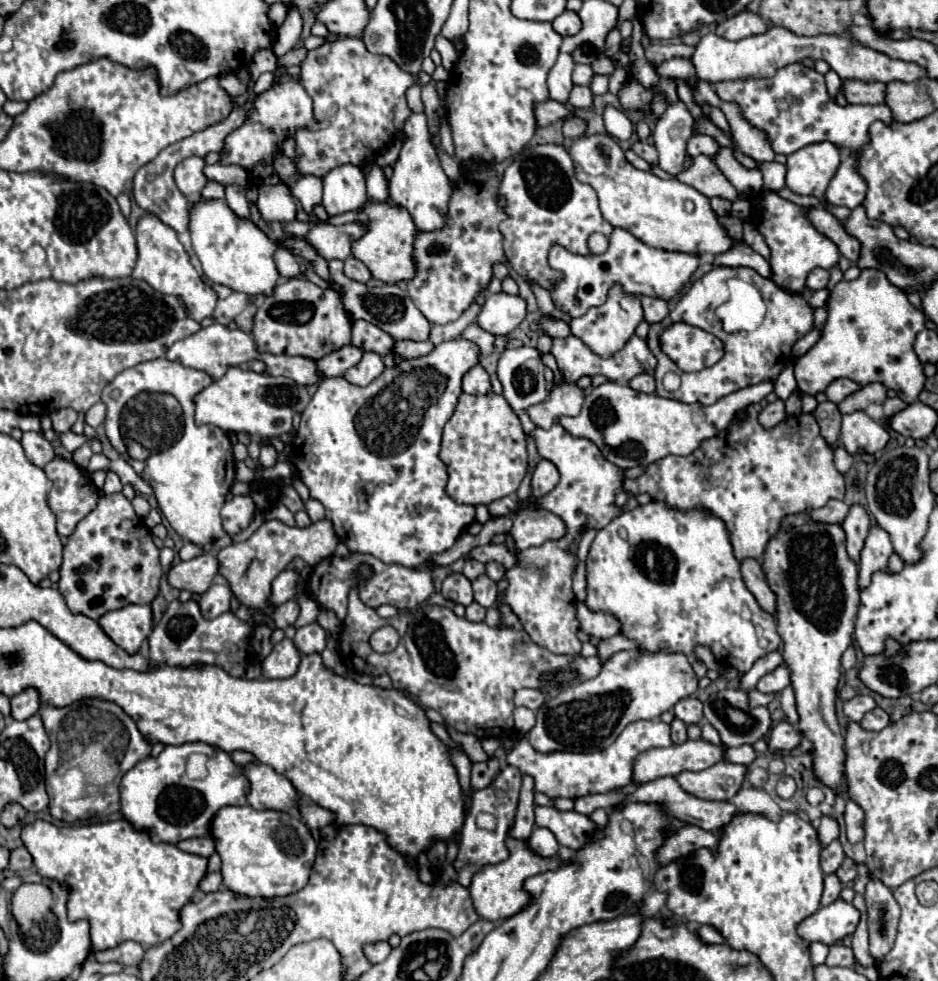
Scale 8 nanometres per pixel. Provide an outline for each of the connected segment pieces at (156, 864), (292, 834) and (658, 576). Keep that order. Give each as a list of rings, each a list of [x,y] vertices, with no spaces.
[[[118,819],[118,821],[108,821],[108,823],[96,823],[96,825],[84,825],[84,827],[76,827],[76,825],[66,825],[66,827],[56,827],[48,821],[34,821],[30,825],[24,825],[22,831],[20,831],[20,839],[24,843],[24,847],[28,849],[28,853],[32,855],[34,859],[34,867],[36,871],[42,875],[42,877],[48,877],[52,881],[58,881],[62,885],[66,885],[70,889],[70,895],[68,895],[68,903],[66,903],[66,909],[68,909],[68,919],[70,921],[80,921],[80,919],[86,919],[90,923],[90,937],[92,937],[92,947],[94,949],[112,949],[124,941],[138,941],[142,947],[154,947],[166,939],[170,939],[178,929],[180,929],[180,919],[178,919],[178,913],[180,913],[180,907],[184,903],[188,903],[196,893],[198,893],[198,881],[206,875],[206,865],[208,865],[208,859],[206,857],[200,857],[200,855],[192,855],[192,853],[186,853],[186,851],[180,851],[176,845],[164,845],[164,843],[152,843],[152,839],[148,837],[146,831],[134,831],[134,827],[124,821],[124,819]]]
[[[250,805],[222,807],[212,821],[212,837],[222,859],[222,885],[248,897],[284,897],[300,891],[310,877],[316,841],[310,829],[286,811],[256,811]]]
[[[650,501],[632,511],[622,511],[612,523],[596,533],[586,557],[586,605],[590,611],[604,611],[620,621],[620,635],[632,639],[646,651],[684,653],[690,659],[698,645],[708,647],[716,661],[732,665],[740,673],[782,643],[774,615],[766,613],[746,589],[740,563],[734,557],[724,521],[708,509],[682,511],[664,501]]]

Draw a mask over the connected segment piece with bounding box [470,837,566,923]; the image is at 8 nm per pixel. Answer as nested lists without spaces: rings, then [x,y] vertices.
[[[508,837],[506,847],[510,851],[510,857],[504,863],[480,867],[480,871],[476,871],[476,875],[472,877],[472,883],[470,883],[470,895],[472,895],[476,913],[482,919],[494,921],[494,923],[500,923],[500,921],[520,913],[524,907],[528,907],[528,903],[532,903],[532,895],[528,895],[528,891],[524,891],[524,881],[528,877],[532,877],[536,873],[544,873],[548,869],[562,867],[566,863],[566,859],[562,859],[560,853],[554,857],[538,855],[534,849],[530,849],[528,839],[522,841],[522,839]]]

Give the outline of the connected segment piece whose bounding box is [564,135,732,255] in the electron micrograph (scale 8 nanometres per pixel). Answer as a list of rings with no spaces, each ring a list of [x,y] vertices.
[[[584,135],[564,143],[574,161],[574,173],[580,183],[588,183],[598,193],[602,217],[620,229],[630,231],[650,247],[682,253],[724,253],[732,247],[732,239],[718,223],[710,201],[694,187],[672,177],[658,177],[632,167],[618,141],[610,135]]]

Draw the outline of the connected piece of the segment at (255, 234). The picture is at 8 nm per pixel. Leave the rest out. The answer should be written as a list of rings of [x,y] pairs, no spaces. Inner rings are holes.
[[[198,195],[190,207],[190,235],[192,249],[200,259],[204,275],[212,283],[228,285],[234,291],[256,295],[270,295],[280,279],[274,263],[276,243],[266,237],[262,229],[250,219],[238,217],[224,199],[204,199]]]

